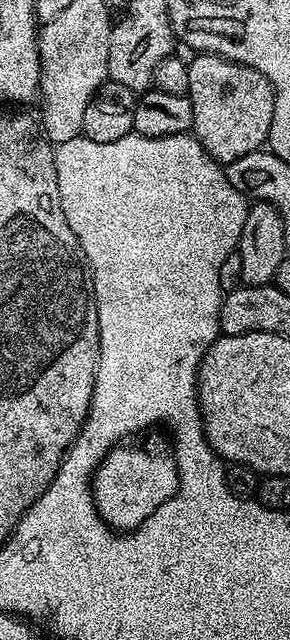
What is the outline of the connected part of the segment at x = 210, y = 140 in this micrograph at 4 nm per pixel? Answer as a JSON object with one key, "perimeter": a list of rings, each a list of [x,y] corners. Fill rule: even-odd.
{"perimeter":[[[203,53],[195,56],[196,60],[188,63],[190,85],[187,97],[192,103],[191,134],[203,145],[206,153],[221,165],[238,161],[238,157],[246,157],[246,153],[261,150],[268,142],[270,125],[274,121],[274,89],[270,81],[258,69],[252,69],[241,63],[224,59],[220,55],[206,55]]]}

